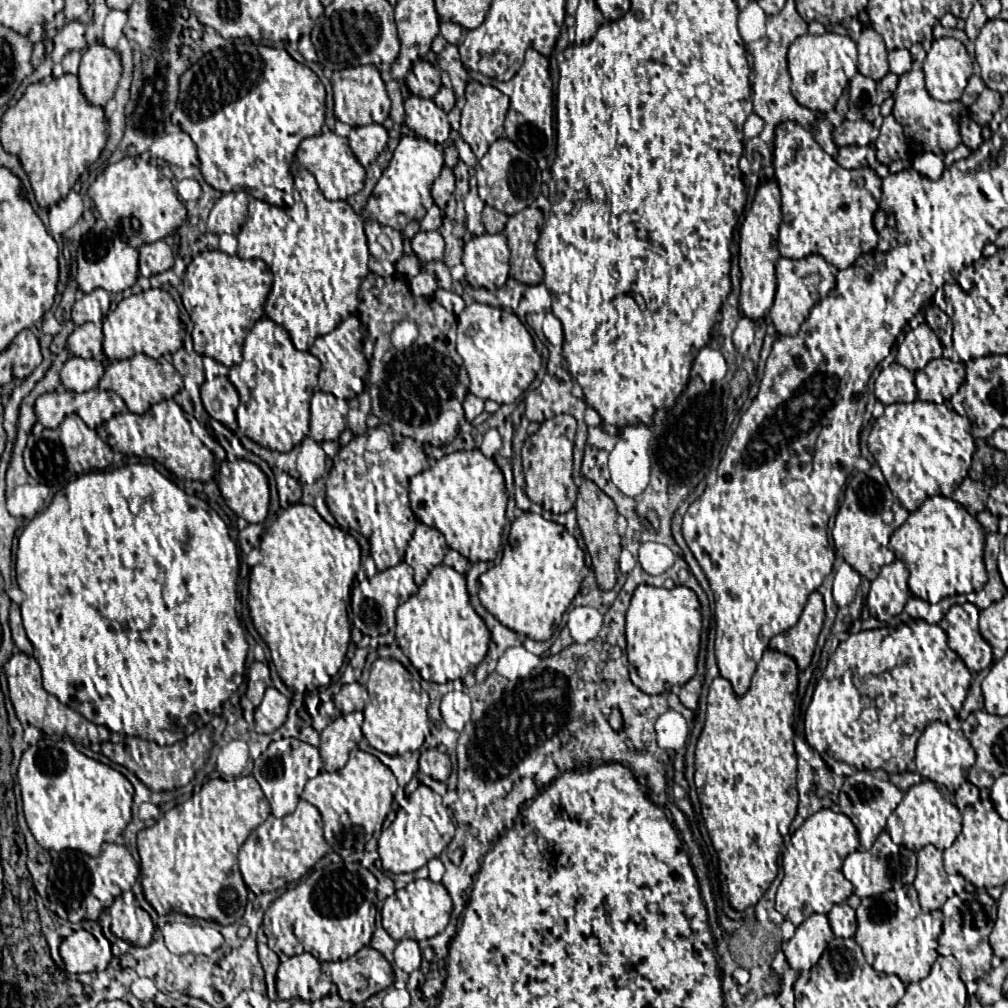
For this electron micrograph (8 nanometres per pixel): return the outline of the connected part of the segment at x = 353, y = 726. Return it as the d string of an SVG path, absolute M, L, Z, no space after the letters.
M353 713L342 715L334 719L322 733L320 733L320 757L324 761L324 769L334 773L342 769L348 761L348 753L360 743L363 738L361 725L354 718Z

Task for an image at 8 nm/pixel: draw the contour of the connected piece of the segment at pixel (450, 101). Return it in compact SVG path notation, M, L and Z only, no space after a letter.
M440 87L440 91L438 91L436 97L434 97L434 103L436 103L440 109L444 109L444 111L448 113L448 111L454 107L454 103L456 103L454 91L448 89L448 87Z

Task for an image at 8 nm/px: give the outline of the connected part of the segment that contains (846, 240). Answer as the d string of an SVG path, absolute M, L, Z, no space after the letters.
M782 123L780 127L776 127L776 135L774 135L774 159L772 159L772 165L774 165L774 181L778 181L778 189L780 189L780 195L782 195L782 223L780 223L780 235L778 235L778 251L782 257L786 259L802 259L806 255L812 255L812 253L820 253L828 263L836 265L838 269L844 269L844 267L850 267L856 257L860 257L862 253L870 253L876 249L876 243L878 243L878 233L872 225L872 219L874 219L874 213L878 211L878 199L880 199L880 179L876 177L876 172L870 167L862 167L859 169L844 169L840 167L812 137L810 131L804 131L804 127L800 127L798 123Z

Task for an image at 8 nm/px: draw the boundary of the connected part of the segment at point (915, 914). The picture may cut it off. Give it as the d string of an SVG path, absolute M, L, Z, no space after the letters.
M912 884L903 885L895 893L890 890L884 895L878 895L878 897L862 899L860 907L856 909L856 920L857 929L854 939L862 947L868 965L872 965L876 971L894 973L894 975L900 977L900 981L904 985L916 983L916 981L924 979L930 973L930 967L938 957L936 947L938 947L938 935L942 931L942 911L934 910L930 911L930 913L924 913L920 909L918 894Z

